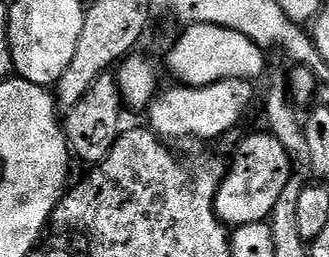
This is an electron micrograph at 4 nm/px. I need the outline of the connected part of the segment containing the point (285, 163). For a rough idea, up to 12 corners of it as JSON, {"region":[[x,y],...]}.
{"region":[[266,130],[230,161],[215,214],[232,229],[262,224],[293,161]]}

